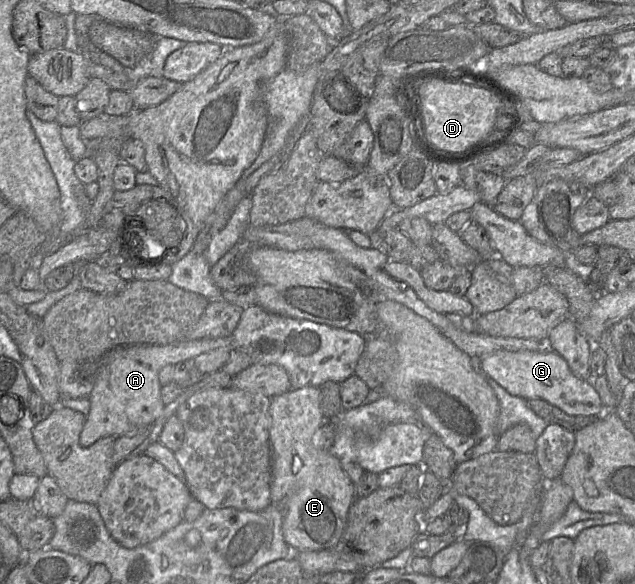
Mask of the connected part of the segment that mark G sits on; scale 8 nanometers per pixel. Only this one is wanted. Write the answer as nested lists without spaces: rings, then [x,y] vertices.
[[[546,344],[539,351],[496,351],[476,361],[485,376],[494,379],[513,396],[526,400],[542,399],[573,416],[600,417],[604,414],[604,406],[593,382],[576,377],[566,360]]]

